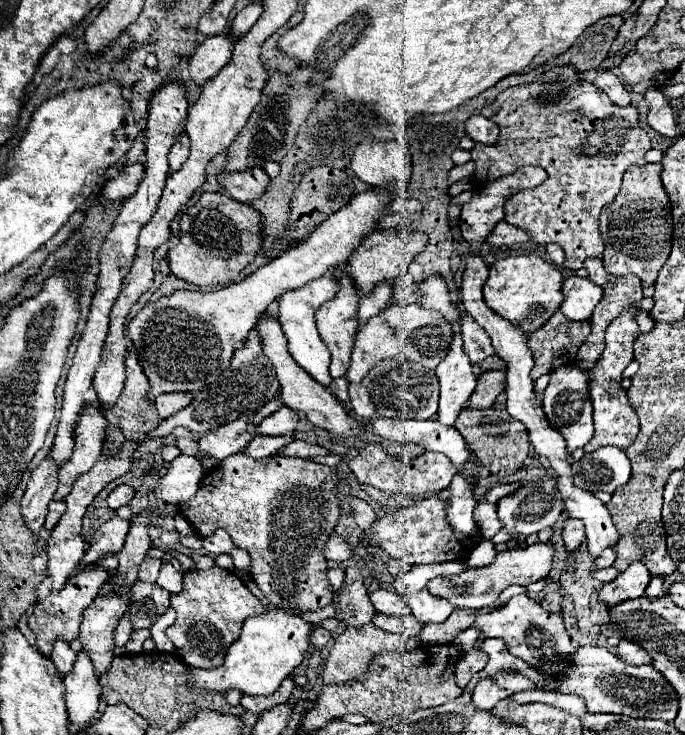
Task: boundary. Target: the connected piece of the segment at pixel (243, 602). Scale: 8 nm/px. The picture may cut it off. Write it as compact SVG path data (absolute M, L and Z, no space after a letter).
M213 566L209 570L193 570L183 574L183 590L171 596L171 608L177 612L173 626L165 630L185 664L195 668L221 666L227 648L239 638L247 618L263 614L263 604L251 594L245 582L231 570Z

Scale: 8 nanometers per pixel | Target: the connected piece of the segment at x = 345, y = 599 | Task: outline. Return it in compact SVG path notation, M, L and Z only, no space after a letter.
M357 568L345 570L345 582L339 588L337 600L341 608L341 622L349 628L363 628L377 614L363 586L363 576Z

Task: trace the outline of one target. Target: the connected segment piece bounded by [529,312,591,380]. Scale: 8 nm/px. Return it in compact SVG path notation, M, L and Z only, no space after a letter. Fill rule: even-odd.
M555 312L539 332L529 336L529 348L535 358L531 378L537 380L563 364L577 364L577 350L589 332L591 326L587 320L571 322L561 312Z

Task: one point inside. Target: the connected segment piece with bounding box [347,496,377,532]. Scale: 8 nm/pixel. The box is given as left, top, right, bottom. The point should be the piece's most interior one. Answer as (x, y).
(364, 516)

